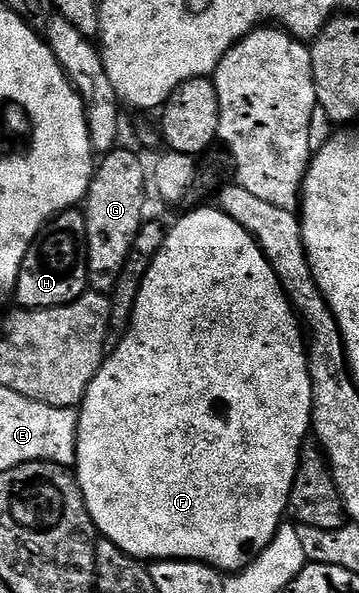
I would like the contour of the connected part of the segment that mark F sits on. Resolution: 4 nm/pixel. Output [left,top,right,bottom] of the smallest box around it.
[73,207,311,575]

